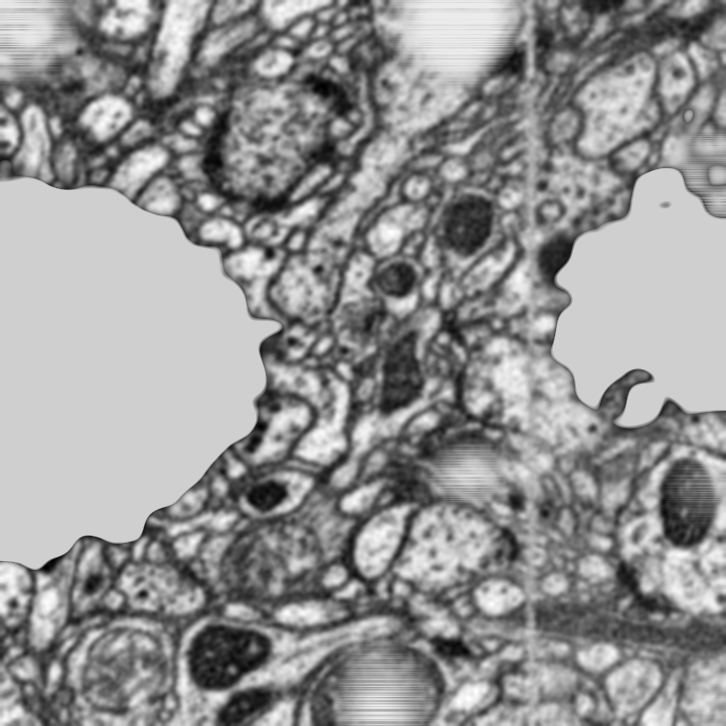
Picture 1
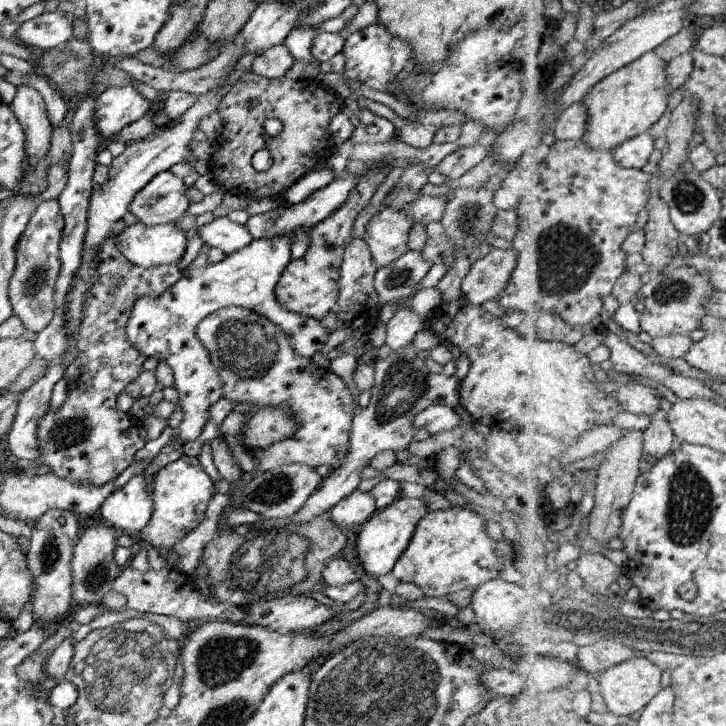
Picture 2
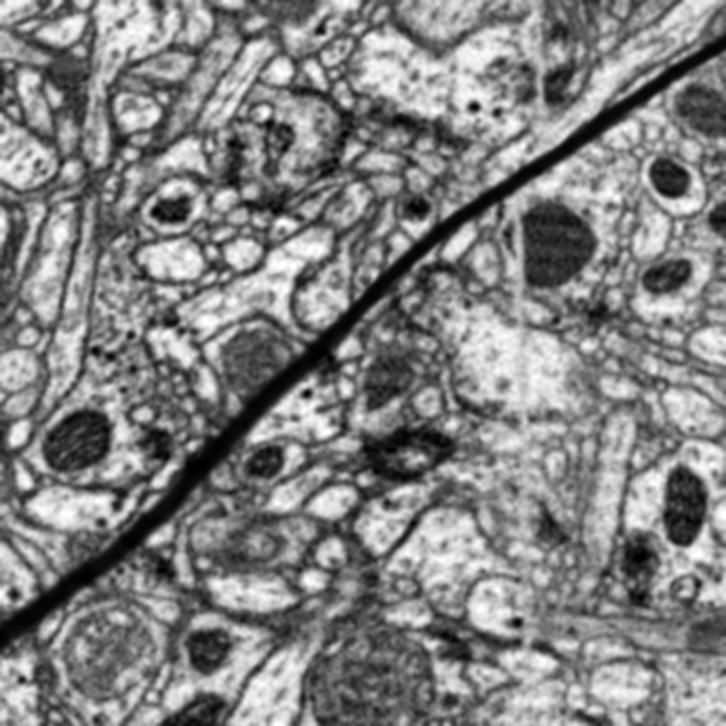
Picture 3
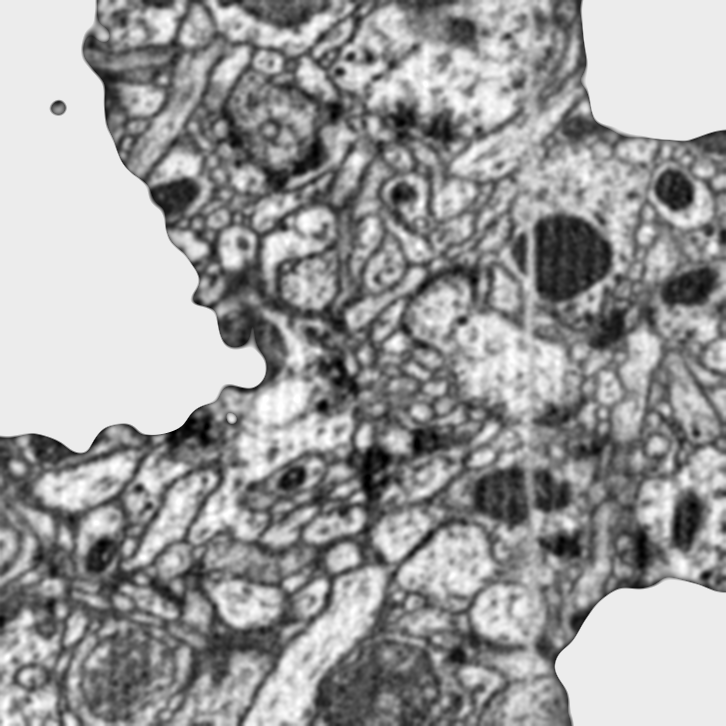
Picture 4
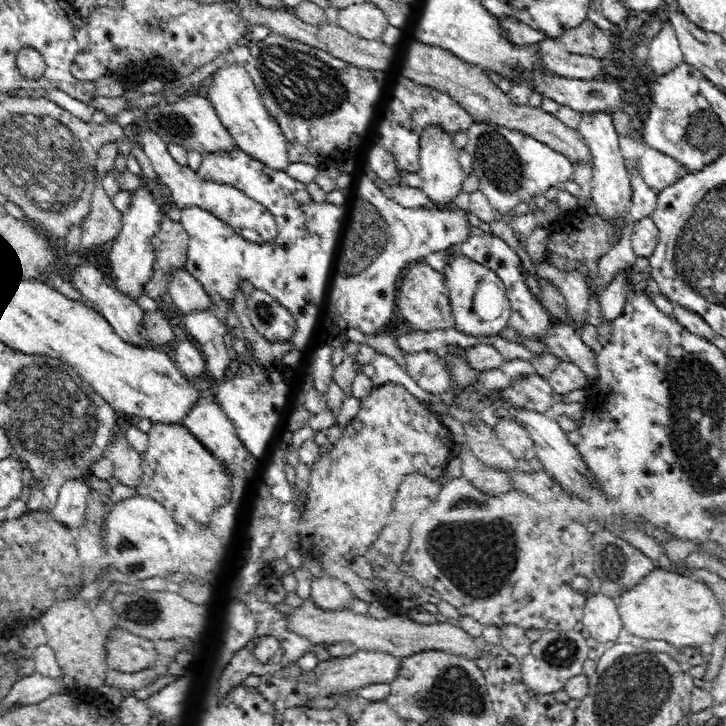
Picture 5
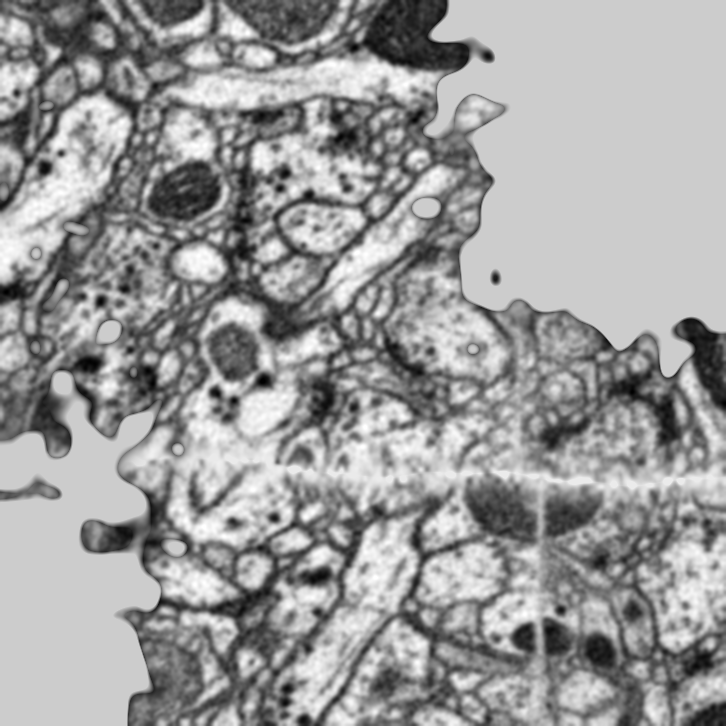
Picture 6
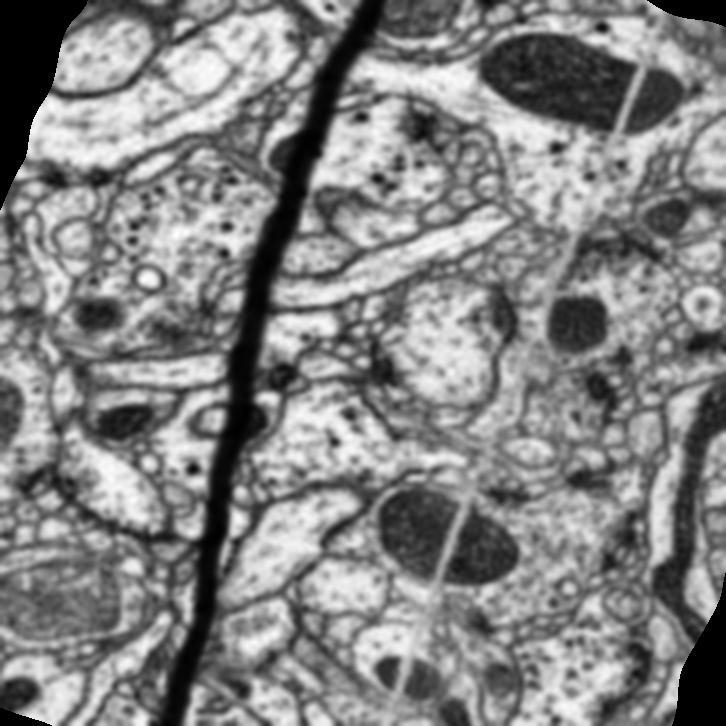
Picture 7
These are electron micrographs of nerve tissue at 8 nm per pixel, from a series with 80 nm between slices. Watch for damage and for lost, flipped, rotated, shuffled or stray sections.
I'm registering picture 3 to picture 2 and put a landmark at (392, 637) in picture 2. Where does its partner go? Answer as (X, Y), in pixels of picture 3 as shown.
(384, 628)

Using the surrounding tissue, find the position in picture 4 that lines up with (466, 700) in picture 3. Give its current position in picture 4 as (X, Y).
(470, 705)

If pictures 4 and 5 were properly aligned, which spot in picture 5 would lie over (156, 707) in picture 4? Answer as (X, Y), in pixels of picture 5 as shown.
(12, 189)

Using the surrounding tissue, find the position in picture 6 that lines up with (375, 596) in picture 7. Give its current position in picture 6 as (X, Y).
(488, 575)

